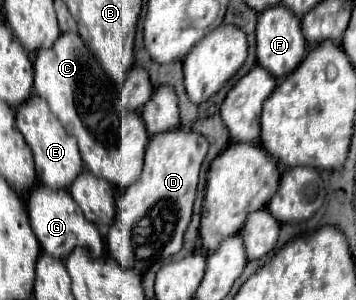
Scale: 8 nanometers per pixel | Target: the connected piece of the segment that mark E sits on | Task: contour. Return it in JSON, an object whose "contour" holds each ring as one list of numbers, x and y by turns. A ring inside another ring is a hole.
{"contour":[[36,93,24,101,18,111,16,111,16,127,20,129,20,133,24,135,26,143,30,145,32,153,34,153,34,163,36,163,36,175,38,181,50,189,66,189,72,185,74,177,78,177,78,173,82,171,82,157,78,153,76,141,74,137,70,137,66,133,66,129,62,129,62,123,58,121,58,117,54,117,54,113,50,113,46,101,42,101,42,97,38,97]]}

